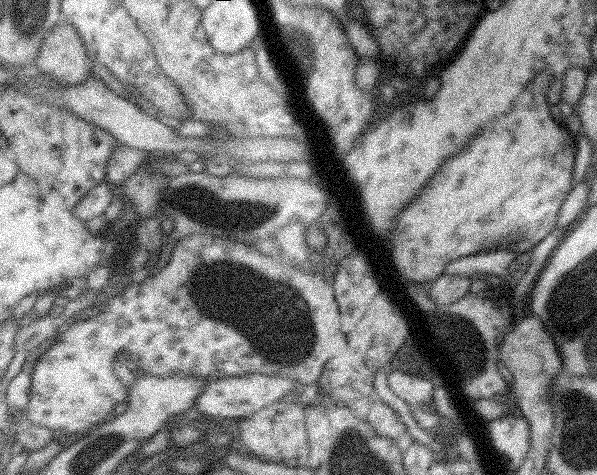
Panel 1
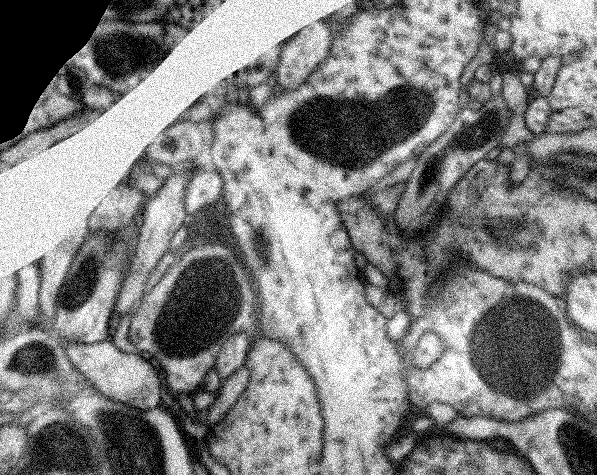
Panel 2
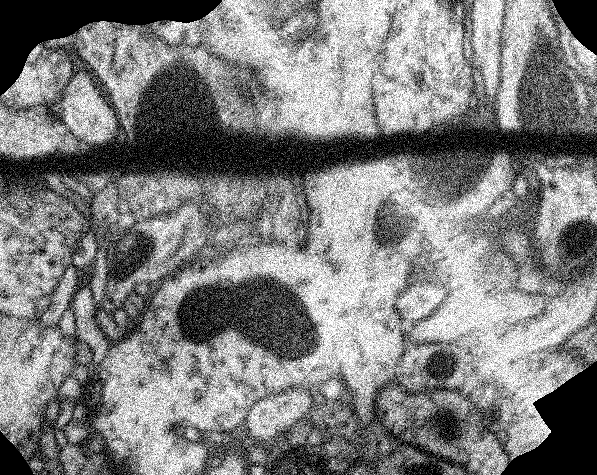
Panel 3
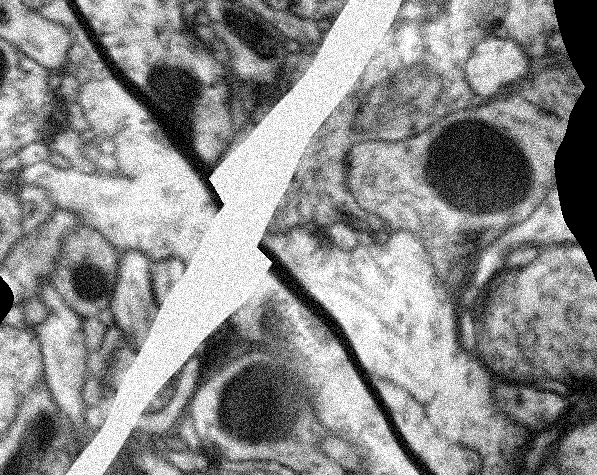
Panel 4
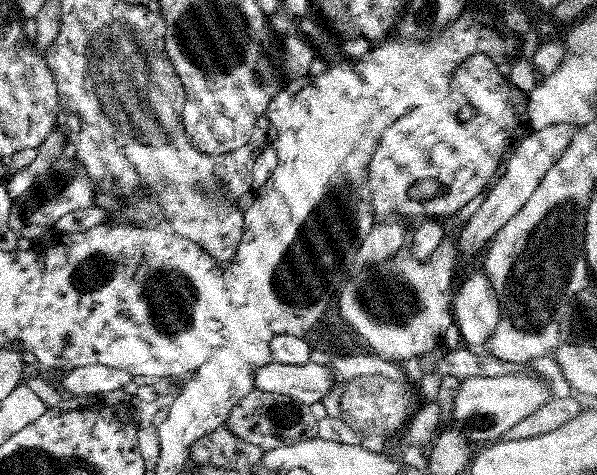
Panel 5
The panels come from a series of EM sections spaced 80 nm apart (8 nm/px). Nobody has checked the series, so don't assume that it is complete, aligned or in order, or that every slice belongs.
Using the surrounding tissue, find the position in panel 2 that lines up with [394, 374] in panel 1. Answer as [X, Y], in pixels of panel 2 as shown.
[215, 186]

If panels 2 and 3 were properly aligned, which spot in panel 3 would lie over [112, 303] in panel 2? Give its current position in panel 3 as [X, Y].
[534, 212]

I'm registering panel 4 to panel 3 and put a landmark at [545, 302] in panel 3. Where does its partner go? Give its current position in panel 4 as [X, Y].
[91, 399]

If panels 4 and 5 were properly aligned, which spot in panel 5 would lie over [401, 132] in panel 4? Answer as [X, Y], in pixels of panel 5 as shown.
[170, 89]

